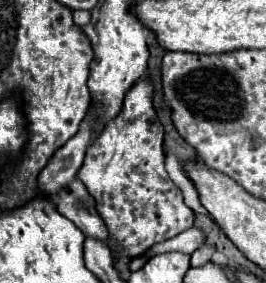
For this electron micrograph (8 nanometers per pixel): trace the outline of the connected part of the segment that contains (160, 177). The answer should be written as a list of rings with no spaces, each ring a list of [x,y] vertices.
[[[148,78],[130,88],[122,112],[106,124],[102,134],[88,146],[78,170],[78,180],[96,200],[96,210],[110,232],[112,262],[120,256],[142,256],[148,248],[164,242],[194,224],[194,212],[184,204],[182,192],[164,170],[164,130],[152,106]]]

